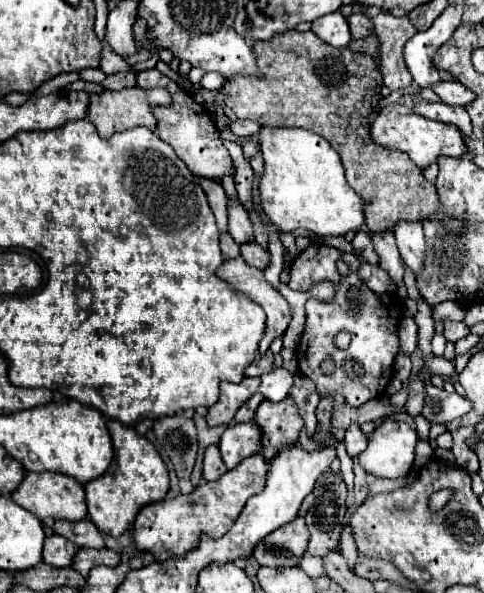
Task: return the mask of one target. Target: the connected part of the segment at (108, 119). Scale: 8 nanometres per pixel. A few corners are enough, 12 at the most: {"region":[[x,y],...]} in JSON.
{"region":[[165,88],[91,94],[87,120],[101,138],[145,126],[171,106]]}

